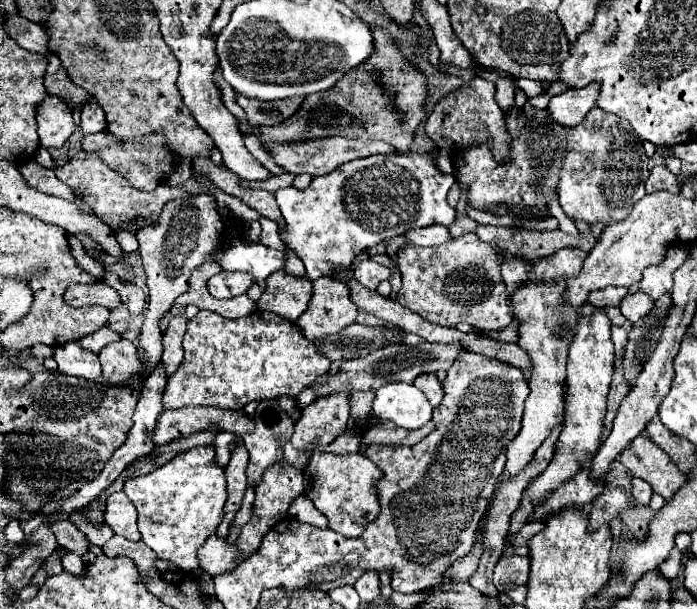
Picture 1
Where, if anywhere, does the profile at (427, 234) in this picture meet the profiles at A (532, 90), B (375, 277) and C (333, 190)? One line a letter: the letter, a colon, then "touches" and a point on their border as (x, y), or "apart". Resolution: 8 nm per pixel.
A: apart
B: apart
C: touches (425, 227)

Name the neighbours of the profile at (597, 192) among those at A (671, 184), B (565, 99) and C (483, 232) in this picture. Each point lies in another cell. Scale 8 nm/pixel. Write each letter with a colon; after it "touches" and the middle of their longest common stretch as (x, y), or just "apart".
A: touches (645, 182)
B: touches (583, 118)
C: touches (599, 221)

